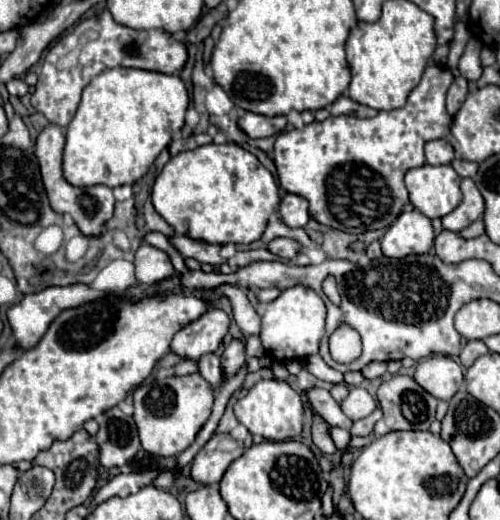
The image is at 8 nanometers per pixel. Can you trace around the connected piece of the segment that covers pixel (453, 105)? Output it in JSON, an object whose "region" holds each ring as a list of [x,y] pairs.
{"region":[[[457,77],[457,79],[453,81],[453,85],[449,87],[449,91],[447,91],[447,113],[449,113],[451,117],[459,111],[459,107],[463,105],[467,93],[469,93],[469,91],[467,91],[467,79],[465,79],[465,77]]]}

